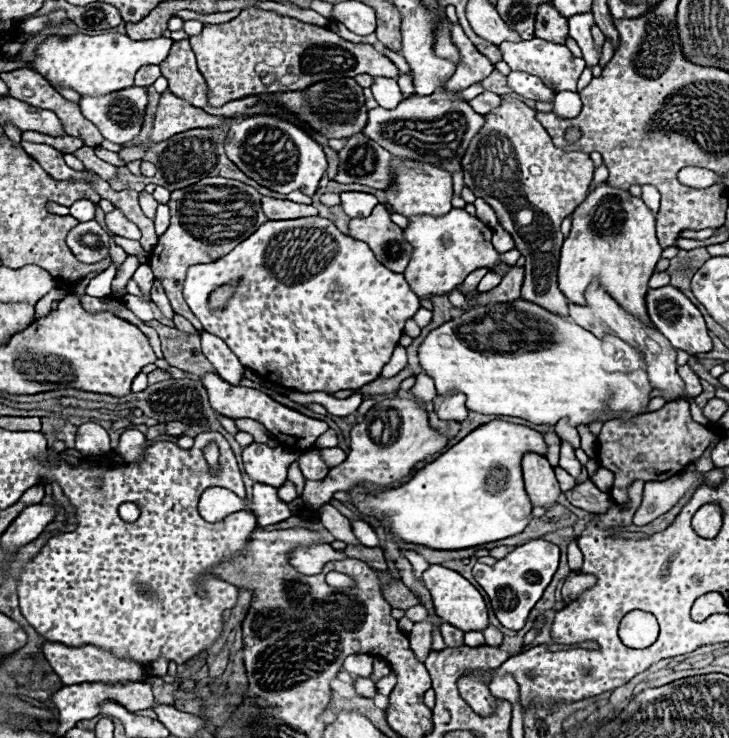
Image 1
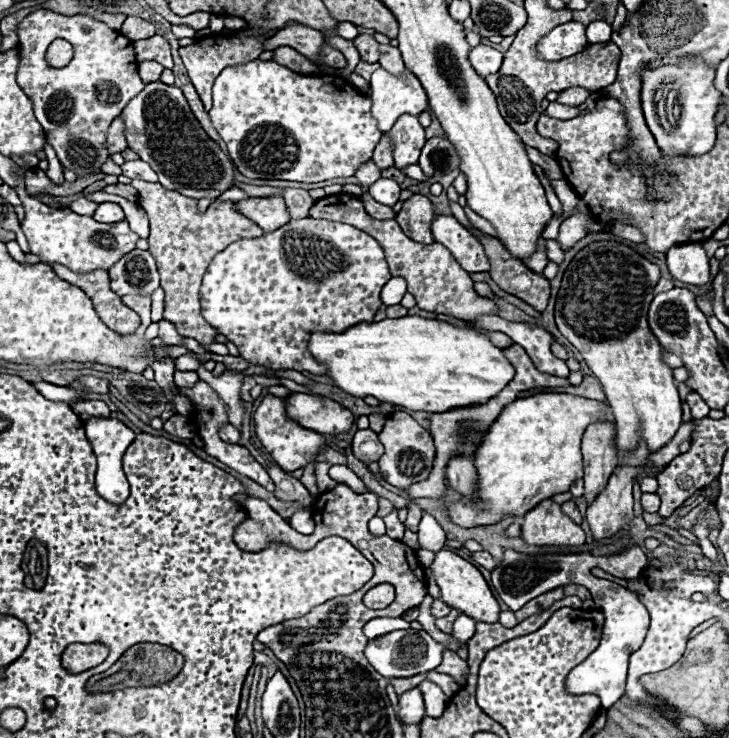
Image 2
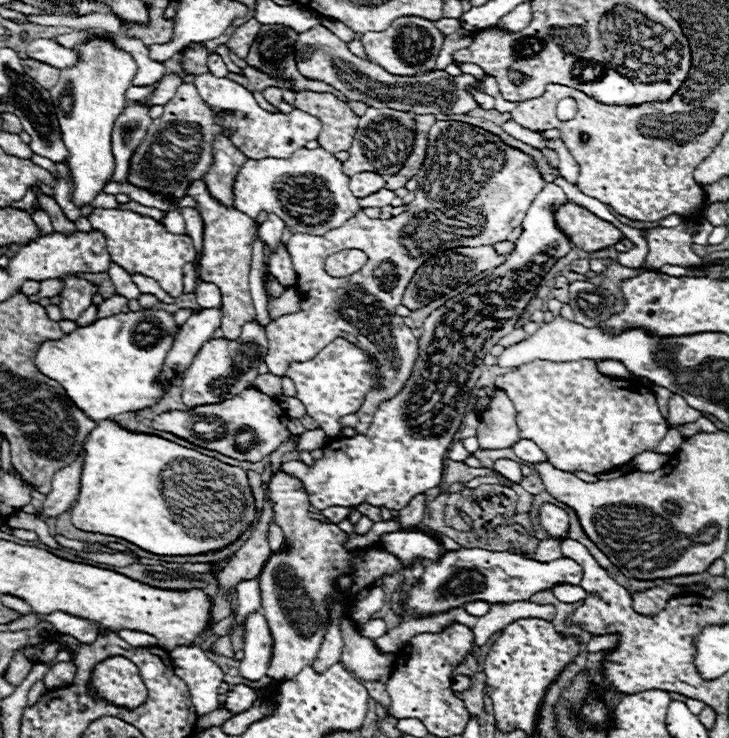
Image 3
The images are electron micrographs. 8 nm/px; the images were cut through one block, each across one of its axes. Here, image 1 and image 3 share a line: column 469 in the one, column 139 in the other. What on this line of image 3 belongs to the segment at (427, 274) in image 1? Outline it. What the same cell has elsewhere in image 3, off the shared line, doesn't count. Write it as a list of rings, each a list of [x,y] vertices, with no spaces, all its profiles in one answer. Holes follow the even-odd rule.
[[[94,208],[88,220],[92,222],[92,228],[104,232],[112,260],[128,274],[142,274],[156,280],[174,298],[182,294],[182,268],[196,258],[196,248],[190,236],[170,234],[158,220],[146,218],[132,210]]]

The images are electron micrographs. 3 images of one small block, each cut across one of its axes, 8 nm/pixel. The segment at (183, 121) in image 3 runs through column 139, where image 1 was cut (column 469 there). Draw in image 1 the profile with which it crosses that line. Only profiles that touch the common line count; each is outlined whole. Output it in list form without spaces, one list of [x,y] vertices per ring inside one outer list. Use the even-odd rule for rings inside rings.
[[[502,100],[496,110],[486,114],[486,124],[470,142],[462,160],[464,182],[478,198],[484,198],[496,210],[500,224],[512,234],[516,248],[526,258],[522,300],[538,304],[552,314],[568,316],[566,296],[556,284],[558,256],[564,242],[560,224],[584,202],[582,198],[588,194],[594,164],[588,154],[564,154],[558,150],[534,114],[536,112],[520,100]],[[554,190],[562,190],[566,200],[556,200]],[[522,208],[534,212],[532,226],[518,226],[516,214]]]

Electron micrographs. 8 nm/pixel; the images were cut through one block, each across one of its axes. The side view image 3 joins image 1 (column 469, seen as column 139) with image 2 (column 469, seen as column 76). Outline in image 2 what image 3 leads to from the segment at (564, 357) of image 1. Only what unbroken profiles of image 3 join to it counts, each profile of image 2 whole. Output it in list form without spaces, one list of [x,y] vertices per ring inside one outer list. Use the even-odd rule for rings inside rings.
[[[422,316],[386,318],[382,322],[352,326],[342,334],[312,334],[308,350],[318,362],[328,366],[328,376],[344,392],[364,398],[374,396],[380,402],[392,402],[414,412],[442,414],[456,408],[468,408],[484,404],[498,396],[500,390],[514,378],[514,366],[504,356],[504,350],[494,346],[490,338],[472,328],[458,328],[448,322],[430,320]]]

